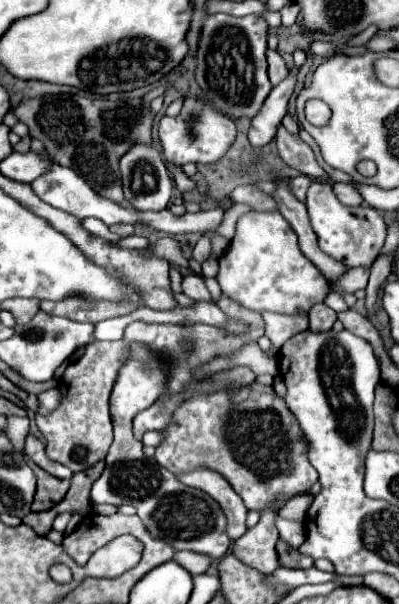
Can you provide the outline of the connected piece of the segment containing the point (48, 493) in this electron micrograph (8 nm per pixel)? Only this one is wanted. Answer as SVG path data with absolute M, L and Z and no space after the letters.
M28 460L28 466L36 472L38 476L38 490L36 490L36 496L34 496L34 504L32 504L32 510L34 512L44 512L48 510L50 506L58 504L68 488L70 488L70 480L60 480L60 478L54 478L50 476L48 472L44 472L42 468L38 468L36 464L32 464L32 460Z

